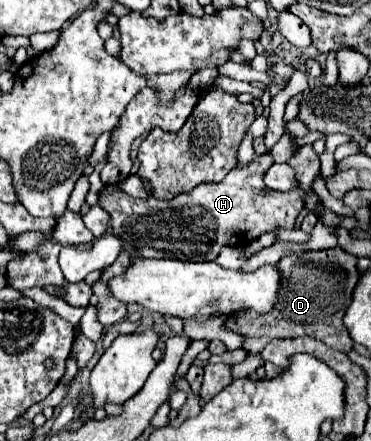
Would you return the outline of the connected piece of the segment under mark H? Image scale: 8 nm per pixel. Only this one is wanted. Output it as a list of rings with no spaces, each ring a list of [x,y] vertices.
[[[310,144],[301,146],[291,157],[290,166],[295,170],[298,179],[298,188],[294,192],[274,192],[266,188],[262,182],[264,172],[270,168],[270,156],[268,152],[262,156],[256,156],[248,166],[244,168],[234,168],[230,174],[218,182],[218,184],[198,184],[192,192],[188,194],[178,194],[172,200],[158,200],[158,198],[132,198],[128,194],[122,194],[118,186],[104,186],[98,194],[100,206],[110,214],[112,218],[112,228],[114,234],[126,240],[128,248],[136,248],[140,256],[146,258],[148,250],[158,250],[164,252],[170,258],[176,260],[216,260],[220,254],[222,246],[236,246],[236,244],[250,244],[252,240],[260,238],[264,232],[270,232],[278,226],[282,228],[292,228],[296,216],[302,212],[302,190],[310,190],[312,178],[320,170],[320,158],[314,152]]]

